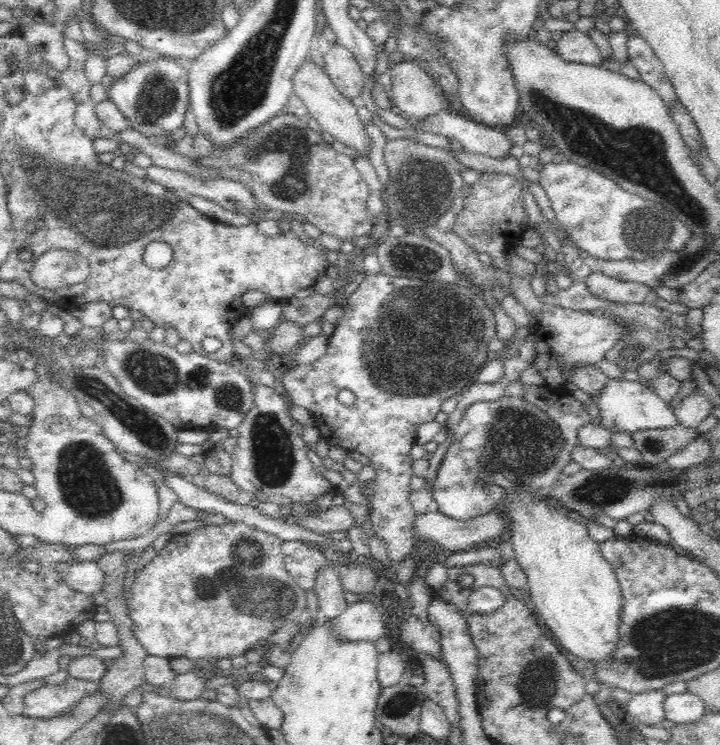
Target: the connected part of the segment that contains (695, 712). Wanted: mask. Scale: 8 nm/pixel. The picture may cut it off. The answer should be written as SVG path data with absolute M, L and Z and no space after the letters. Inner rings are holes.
M690 691L671 694L664 701L665 719L676 724L688 724L700 720L704 716L703 700Z

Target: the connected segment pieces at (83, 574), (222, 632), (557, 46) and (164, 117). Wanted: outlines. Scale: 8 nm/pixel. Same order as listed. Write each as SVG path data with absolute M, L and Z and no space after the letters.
M77 561L74 564L60 562L54 569L66 581L66 585L75 592L94 597L104 589L104 573L96 561Z
M232 521L172 536L160 554L136 572L130 596L126 599L134 635L146 652L169 658L186 656L194 663L192 671L202 675L204 680L210 680L219 669L215 664L217 660L242 656L284 624L301 619L306 613L307 592L285 569L283 542L272 533Z
M572 30L563 33L560 40L551 42L556 54L568 62L603 66L603 57L590 36Z
M148 54L145 63L137 63L124 76L117 78L107 94L128 119L130 128L146 137L167 136L183 126L189 108L187 71L170 58Z

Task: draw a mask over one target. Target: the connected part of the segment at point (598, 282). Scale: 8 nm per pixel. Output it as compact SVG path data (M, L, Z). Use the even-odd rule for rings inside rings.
M591 273L585 279L585 283L592 295L612 303L643 304L653 303L654 300L659 299L652 290L654 286L624 282L602 273Z

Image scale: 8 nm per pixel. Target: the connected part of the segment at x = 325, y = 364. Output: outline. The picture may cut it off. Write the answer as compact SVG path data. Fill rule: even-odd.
M365 272L364 280L359 284L357 291L347 299L342 308L344 310L344 317L336 324L333 334L329 337L326 354L320 360L316 360L316 362L310 365L285 366L278 373L278 377L284 383L284 389L290 395L291 404L302 406L302 408L308 410L310 416L313 418L313 424L320 432L321 440L326 441L330 446L341 447L347 452L352 450L358 451L361 455L370 459L370 463L376 469L376 476L373 480L372 488L374 493L371 496L371 513L369 517L372 521L375 534L386 543L386 549L388 549L387 557L390 558L391 564L396 567L402 560L406 560L406 558L415 552L415 544L418 542L418 539L414 538L414 534L412 534L412 522L414 522L417 514L414 512L409 501L409 494L412 492L410 478L414 475L412 472L414 460L410 456L410 451L412 446L416 445L417 427L420 424L432 422L436 418L436 414L441 411L440 404L444 400L456 396L458 392L461 395L465 390L469 389L470 385L477 381L478 372L488 360L489 343L495 337L495 315L492 313L492 308L488 308L488 304L485 304L482 291L474 289L473 286L455 286L454 284L440 281L393 277L389 274L384 275L382 272ZM341 390L349 390L354 394L354 401L351 405L344 405L338 401L338 394Z

